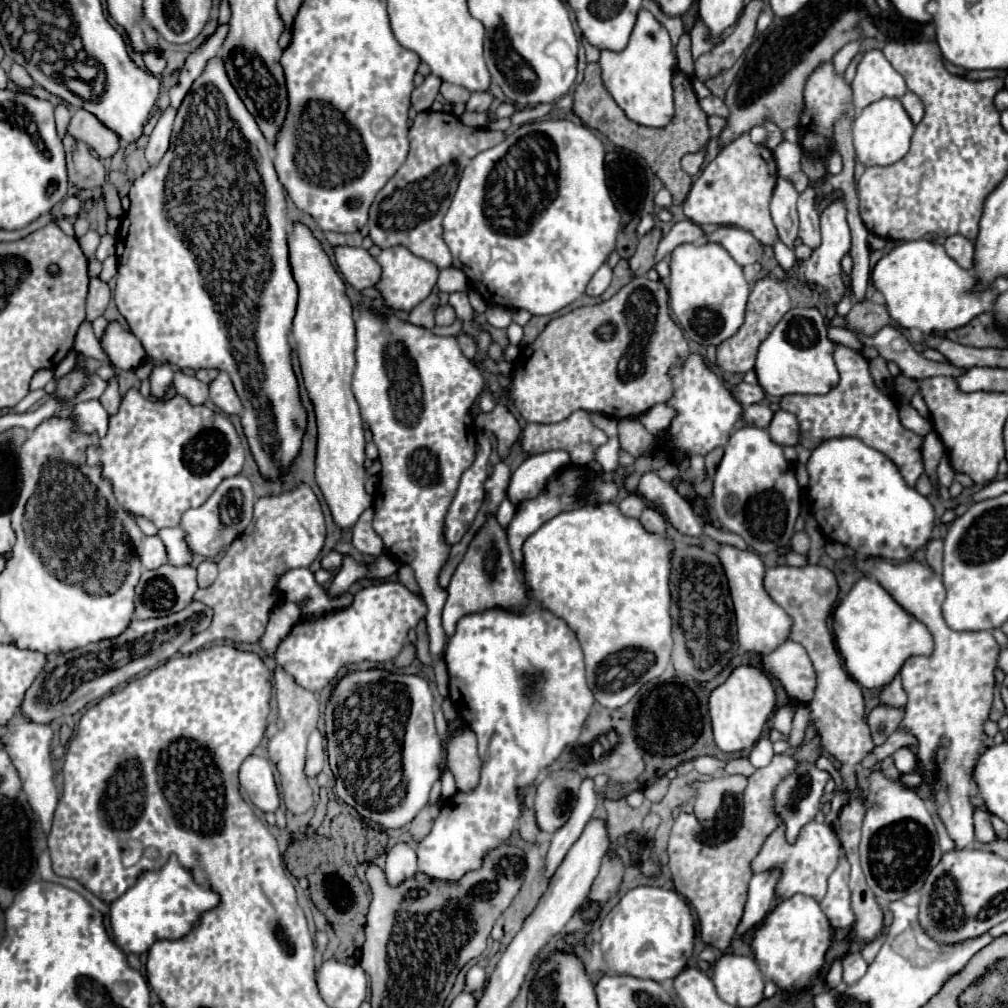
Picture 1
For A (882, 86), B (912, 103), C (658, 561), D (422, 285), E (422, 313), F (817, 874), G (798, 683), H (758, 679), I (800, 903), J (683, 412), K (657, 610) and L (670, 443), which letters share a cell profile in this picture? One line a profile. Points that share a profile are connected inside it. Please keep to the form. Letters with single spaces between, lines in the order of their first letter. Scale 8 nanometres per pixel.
A
B
C K
D
E
F
G
H
I
J L

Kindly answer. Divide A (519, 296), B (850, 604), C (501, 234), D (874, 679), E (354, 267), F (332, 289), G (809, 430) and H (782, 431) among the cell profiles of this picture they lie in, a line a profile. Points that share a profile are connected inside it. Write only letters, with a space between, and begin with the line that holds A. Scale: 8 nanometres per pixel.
A C
B D
E
F
G
H

